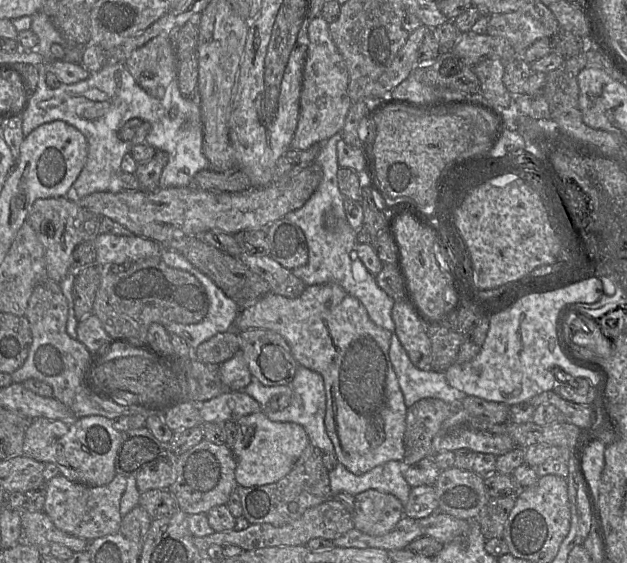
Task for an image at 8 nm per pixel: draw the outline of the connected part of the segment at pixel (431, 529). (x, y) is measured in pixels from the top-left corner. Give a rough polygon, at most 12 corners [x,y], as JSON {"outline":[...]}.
{"outline":[[434,512],[417,522],[423,535],[447,544],[471,521]]}

